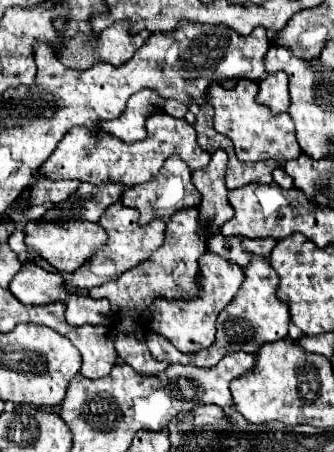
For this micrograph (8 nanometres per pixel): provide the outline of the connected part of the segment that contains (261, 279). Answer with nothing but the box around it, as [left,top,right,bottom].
[146,256,290,368]

